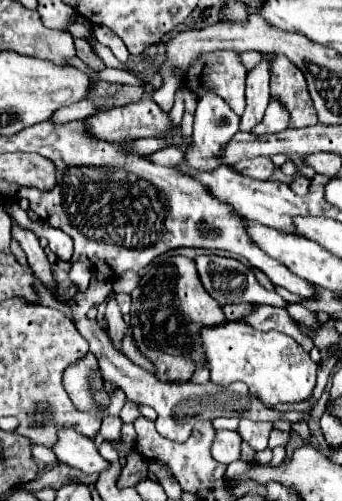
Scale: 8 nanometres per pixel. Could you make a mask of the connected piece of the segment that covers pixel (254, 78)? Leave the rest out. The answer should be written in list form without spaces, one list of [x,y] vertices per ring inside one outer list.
[[[265,54],[261,64],[249,70],[247,74],[247,108],[245,114],[241,116],[239,130],[249,132],[253,126],[257,126],[263,118],[263,112],[271,100],[269,96],[269,74],[271,74],[271,64],[269,60],[275,54]]]

